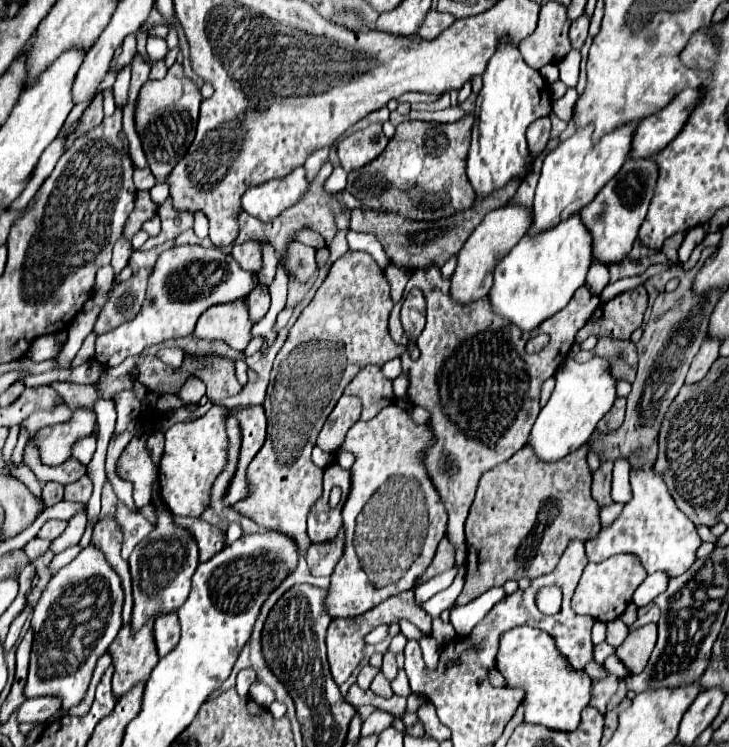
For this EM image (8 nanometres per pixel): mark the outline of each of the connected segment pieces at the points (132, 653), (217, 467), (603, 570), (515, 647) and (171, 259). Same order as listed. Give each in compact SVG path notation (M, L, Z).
M149 619L149 623L137 633L131 633L129 625L123 627L117 641L109 647L109 653L113 655L115 665L113 695L115 699L121 699L137 683L145 683L153 665L159 661L153 641L153 621Z
M213 405L203 417L195 421L175 423L165 431L165 453L159 463L161 495L175 515L199 517L209 503L209 487L215 475L223 469L227 457L225 413Z
M631 553L613 555L601 563L587 563L585 573L581 575L581 581L579 581L575 595L571 599L571 609L579 615L589 615L597 621L609 623L609 621L621 617L621 613L631 603L635 589L643 583L645 577L647 577L645 567Z
M519 625L505 631L499 637L497 671L505 677L505 687L525 691L521 701L525 707L525 721L561 731L577 729L581 711L591 701L593 681L583 669L573 669L569 659L557 653L557 645L549 633L529 625Z
M175 245L159 255L153 273L149 275L147 297L139 315L133 321L127 321L97 337L95 359L103 367L117 367L127 357L141 355L151 345L159 345L167 339L187 337L193 333L199 315L207 307L243 299L255 285L257 277L243 271L239 263L219 247L205 249L201 245Z

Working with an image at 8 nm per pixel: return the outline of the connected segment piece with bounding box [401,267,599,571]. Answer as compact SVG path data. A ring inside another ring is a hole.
M431 267L427 271L417 269L405 291L403 291L403 299L405 295L413 289L419 287L425 295L427 301L427 325L423 329L423 333L417 337L417 347L421 351L417 361L411 361L411 357L407 353L401 355L401 365L403 365L403 373L409 375L409 387L407 387L407 399L423 409L429 411L431 419L429 425L433 429L433 445L429 445L429 449L425 449L423 453L423 463L425 469L441 497L441 503L447 509L449 521L447 521L447 537L449 541L453 541L455 547L455 569L459 571L465 563L465 541L463 541L463 523L467 519L467 511L473 503L475 497L475 489L477 483L481 479L481 475L489 469L493 469L495 465L507 461L513 453L517 453L525 441L529 441L529 433L531 427L535 423L535 417L541 409L539 405L539 393L541 393L541 385L547 377L551 377L557 371L557 355L561 353L561 359L567 357L567 351L573 345L575 333L587 323L587 319L593 315L593 311L599 305L599 297L593 295L587 287L577 289L577 293L573 295L573 301L569 301L569 305L565 309L561 309L561 313L555 313L553 317L549 317L545 323L541 323L537 327L537 333L549 333L551 341L547 343L547 347L535 355L527 355L525 353L525 343L531 337L529 333L521 333L515 325L511 325L507 319L495 315L489 307L489 299L479 299L471 305L461 305L449 299L449 281L439 277L439 269Z

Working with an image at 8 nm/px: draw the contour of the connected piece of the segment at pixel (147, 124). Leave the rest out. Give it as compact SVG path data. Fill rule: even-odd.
M179 63L169 67L163 79L157 81L149 79L143 83L135 103L135 127L141 137L147 163L153 175L157 177L157 181L163 181L173 171L173 167L181 161L181 157L187 153L195 137L199 105L201 105L199 87L183 75Z

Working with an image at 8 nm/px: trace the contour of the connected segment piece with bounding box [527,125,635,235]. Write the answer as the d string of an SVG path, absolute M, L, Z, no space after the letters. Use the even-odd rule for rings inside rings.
M623 125L609 135L605 135L597 145L591 143L593 127L579 129L573 137L567 141L561 141L555 149L551 149L543 161L541 177L535 189L535 201L533 201L533 223L527 231L527 235L539 235L561 221L569 219L573 213L577 213L581 207L589 205L595 195L601 191L601 187L617 175L621 165L627 159L627 153L631 149L631 135L635 131L635 125Z

